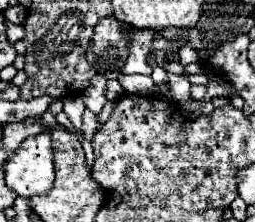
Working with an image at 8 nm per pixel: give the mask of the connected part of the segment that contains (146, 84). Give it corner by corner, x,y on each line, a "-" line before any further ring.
141,74
121,75
118,80
123,90
128,94
148,96
153,92
154,82
150,76

